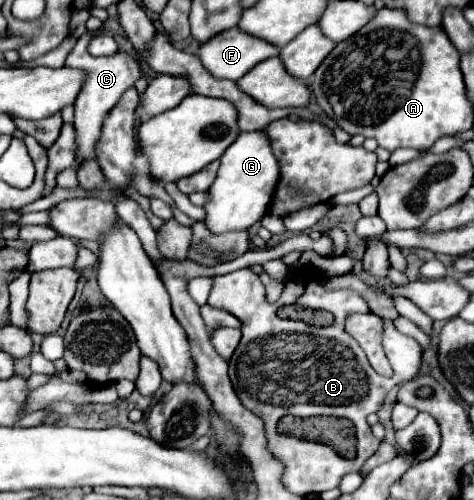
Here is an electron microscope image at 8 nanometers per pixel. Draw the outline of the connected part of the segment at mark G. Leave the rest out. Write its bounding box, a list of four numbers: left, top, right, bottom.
[205,131,279,233]

